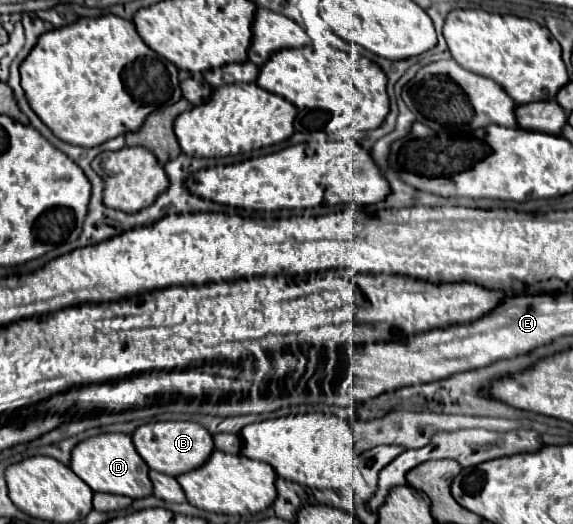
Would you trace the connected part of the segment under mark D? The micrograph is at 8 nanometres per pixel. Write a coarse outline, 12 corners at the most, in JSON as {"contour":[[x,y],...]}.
{"contour":[[127,434],[79,442],[69,468],[93,490],[145,498],[149,468]]}

